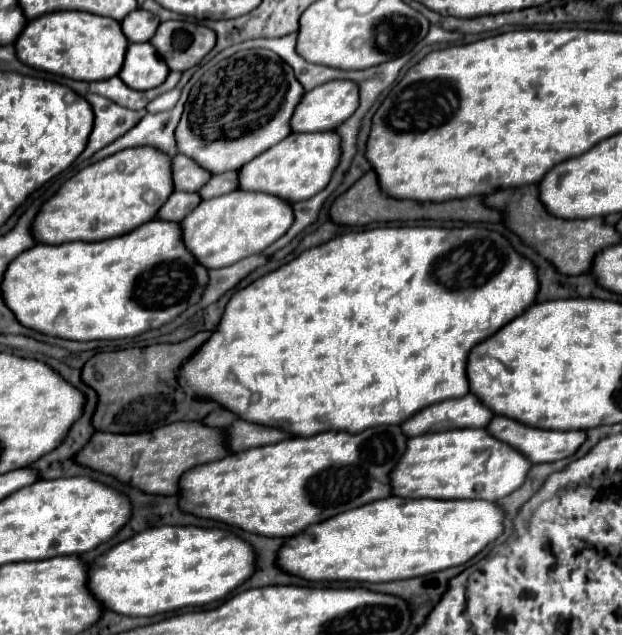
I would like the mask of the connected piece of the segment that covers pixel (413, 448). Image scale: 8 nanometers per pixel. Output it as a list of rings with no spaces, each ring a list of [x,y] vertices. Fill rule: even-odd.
[[[455,428],[409,438],[403,462],[391,474],[391,486],[395,486],[395,496],[401,498],[477,498],[495,502],[523,486],[531,466],[525,454],[491,436],[487,428]]]

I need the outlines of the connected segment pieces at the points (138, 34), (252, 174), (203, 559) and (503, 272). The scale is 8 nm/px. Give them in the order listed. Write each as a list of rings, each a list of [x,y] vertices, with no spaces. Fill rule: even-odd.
[[[137,8],[121,20],[121,26],[129,42],[149,42],[159,26],[159,18],[143,8]]]
[[[313,132],[313,134],[289,134],[279,144],[271,146],[259,158],[253,158],[239,170],[239,188],[251,192],[269,192],[275,196],[283,196],[287,202],[295,204],[319,194],[327,182],[331,180],[333,172],[339,166],[341,158],[341,144],[339,134],[331,132]]]
[[[147,528],[113,546],[89,568],[89,590],[109,610],[127,616],[153,616],[225,598],[257,570],[255,548],[221,528]]]
[[[401,226],[401,228],[373,228],[363,232],[349,232],[337,236],[321,246],[309,248],[299,254],[289,264],[269,272],[267,276],[255,280],[247,288],[237,290],[229,304],[225,306],[223,318],[211,338],[195,352],[195,358],[183,366],[183,382],[199,394],[211,394],[219,398],[223,406],[239,414],[247,422],[257,422],[265,426],[275,426],[279,430],[291,432],[295,436],[311,436],[323,430],[349,430],[363,432],[371,426],[401,424],[419,410],[443,402],[447,398],[459,398],[469,392],[467,380],[467,356],[469,352],[489,336],[493,336],[501,326],[517,318],[527,306],[535,302],[539,290],[537,270],[531,260],[521,256],[505,236],[495,230],[479,226],[463,228],[435,228],[435,226]]]

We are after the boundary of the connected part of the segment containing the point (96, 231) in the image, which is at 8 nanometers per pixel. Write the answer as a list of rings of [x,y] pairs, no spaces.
[[[153,146],[127,148],[115,152],[69,178],[53,198],[49,198],[33,222],[33,236],[43,244],[63,244],[69,240],[107,240],[157,216],[159,206],[173,194],[171,156]]]

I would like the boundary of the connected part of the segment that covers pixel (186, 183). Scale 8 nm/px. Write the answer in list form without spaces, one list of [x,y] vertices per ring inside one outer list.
[[[177,154],[173,158],[173,184],[175,190],[201,190],[213,174],[203,170],[195,160]]]

